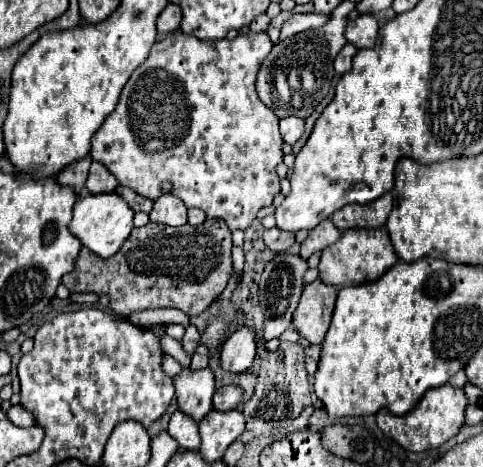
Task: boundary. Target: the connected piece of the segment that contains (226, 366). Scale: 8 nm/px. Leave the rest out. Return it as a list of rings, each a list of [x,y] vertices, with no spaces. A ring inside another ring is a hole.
[[[240,327],[228,337],[220,353],[220,367],[228,373],[244,373],[256,357],[256,335],[248,327]]]

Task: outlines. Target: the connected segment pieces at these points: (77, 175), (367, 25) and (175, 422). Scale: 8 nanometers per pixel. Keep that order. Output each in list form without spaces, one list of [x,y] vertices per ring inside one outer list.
[[[86,155],[86,157],[82,157],[82,159],[78,159],[78,161],[74,161],[74,163],[70,163],[68,167],[64,167],[60,173],[58,173],[58,183],[60,185],[70,185],[70,187],[74,187],[76,189],[76,193],[84,187],[84,179],[88,177],[88,167],[90,167],[90,163],[92,163],[92,159],[90,159],[90,155]]]
[[[362,15],[350,21],[344,31],[344,37],[348,39],[348,43],[352,43],[358,49],[372,47],[376,43],[376,35],[378,35],[378,21],[370,15]]]
[[[176,409],[172,413],[170,425],[168,425],[168,433],[178,441],[180,449],[192,449],[192,451],[200,449],[198,423],[194,423],[194,419],[190,415],[186,415],[184,411],[180,413],[180,409]]]

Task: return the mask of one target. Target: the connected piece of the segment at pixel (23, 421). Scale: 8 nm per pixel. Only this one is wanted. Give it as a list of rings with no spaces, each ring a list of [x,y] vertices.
[[[16,403],[8,409],[8,419],[12,419],[12,423],[16,423],[18,427],[30,427],[30,425],[36,423],[36,417],[32,415],[32,411],[28,411],[20,403]]]

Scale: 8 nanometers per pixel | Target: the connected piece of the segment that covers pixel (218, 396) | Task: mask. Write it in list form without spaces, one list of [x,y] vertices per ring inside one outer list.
[[[238,385],[220,387],[214,393],[214,409],[218,409],[218,411],[230,411],[230,409],[234,409],[242,401],[242,395],[244,395],[244,391]]]

